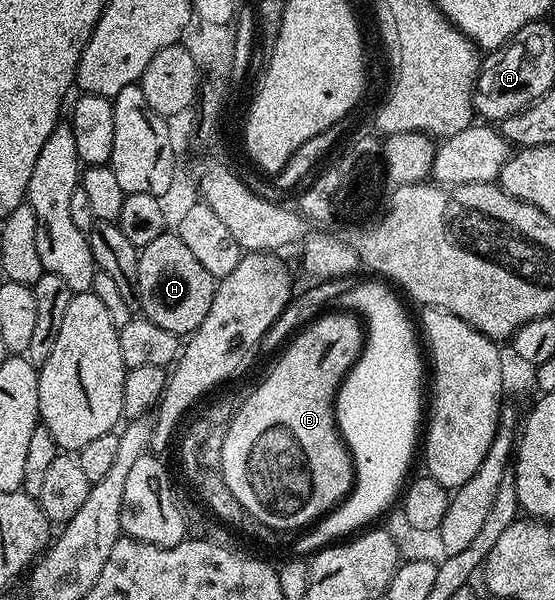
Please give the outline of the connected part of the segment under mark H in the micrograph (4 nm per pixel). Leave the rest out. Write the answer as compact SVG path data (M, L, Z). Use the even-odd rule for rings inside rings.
M167 231L160 239L152 239L138 254L137 304L142 304L141 316L147 317L156 327L179 335L189 335L204 323L208 307L216 288L216 279L196 260L196 255L184 247L177 232Z

